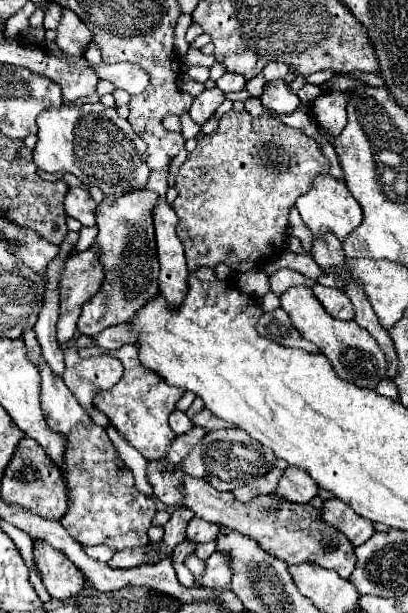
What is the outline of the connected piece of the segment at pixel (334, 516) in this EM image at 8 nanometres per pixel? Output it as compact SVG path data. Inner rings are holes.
M339 499L325 501L321 511L323 511L325 521L341 529L347 535L347 539L353 543L353 547L359 547L361 543L371 539L371 535L375 533L371 521L365 521L363 517L359 517L347 503Z

